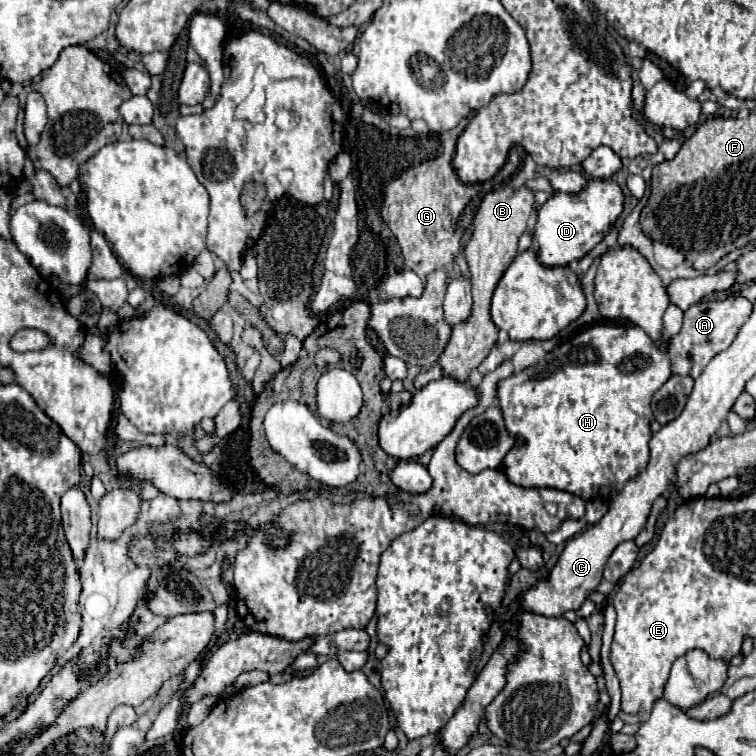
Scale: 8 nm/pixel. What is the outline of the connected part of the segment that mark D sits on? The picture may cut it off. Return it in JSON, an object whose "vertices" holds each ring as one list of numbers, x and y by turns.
{"vertices":[[590,180,584,192,562,194,556,192,540,208,536,208,536,222,532,240,538,246,538,262,542,266,568,266,584,258,598,242,604,240,610,226,618,220,624,206,624,194,616,182]]}

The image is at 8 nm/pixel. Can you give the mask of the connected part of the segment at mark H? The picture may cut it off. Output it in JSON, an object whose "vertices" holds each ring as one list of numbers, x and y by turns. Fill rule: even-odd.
{"vertices":[[594,324,566,340,538,364,498,384,506,428,520,438,520,446,512,448,504,458,506,476,514,484,526,488,548,486,566,490,584,500,596,496,612,500,628,480,636,478,646,468,650,460,650,400,670,376,668,352,660,350,658,342,650,340,640,326]]}

